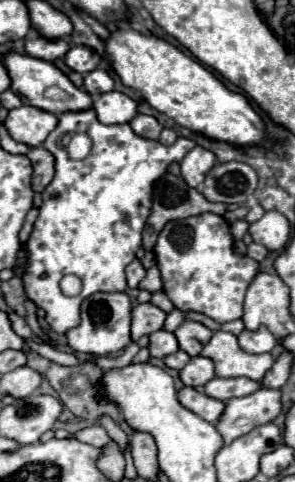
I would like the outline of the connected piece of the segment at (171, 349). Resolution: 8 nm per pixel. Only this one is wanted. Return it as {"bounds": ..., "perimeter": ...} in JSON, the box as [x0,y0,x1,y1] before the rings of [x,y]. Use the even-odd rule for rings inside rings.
{"bounds":[149,330,179,358],"perimeter":[[[157,330],[149,336],[149,352],[153,358],[165,358],[169,354],[175,354],[179,350],[175,334],[167,330]]]}

